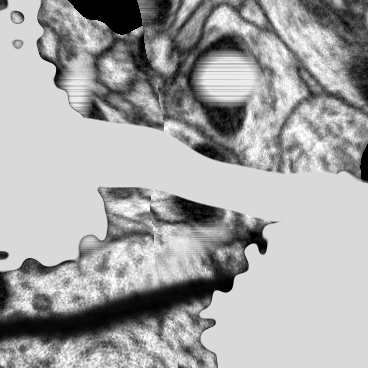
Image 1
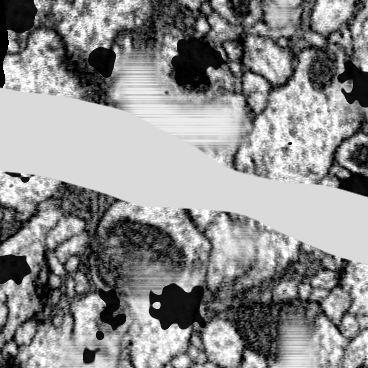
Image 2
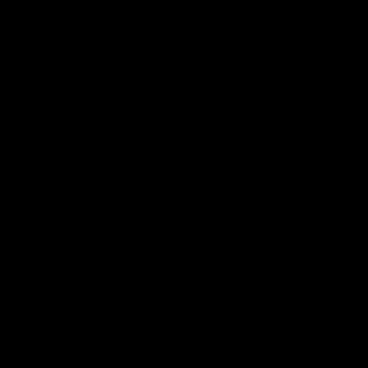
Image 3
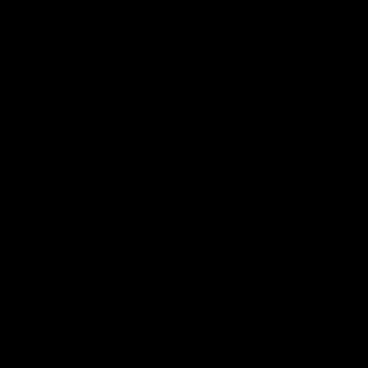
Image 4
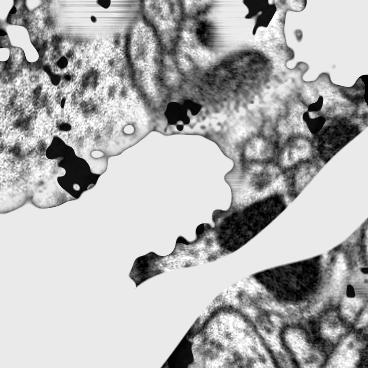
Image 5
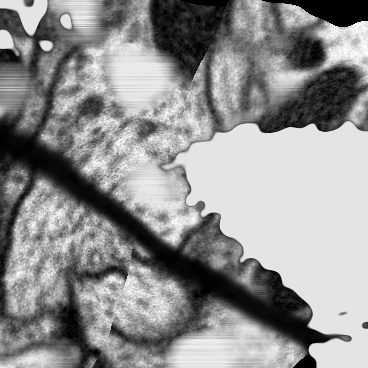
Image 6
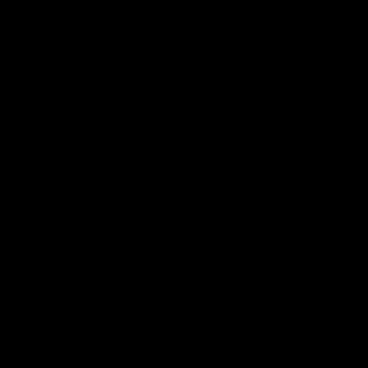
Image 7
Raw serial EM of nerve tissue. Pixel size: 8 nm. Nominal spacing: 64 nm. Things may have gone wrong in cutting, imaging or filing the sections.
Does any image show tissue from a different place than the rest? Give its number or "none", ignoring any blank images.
2

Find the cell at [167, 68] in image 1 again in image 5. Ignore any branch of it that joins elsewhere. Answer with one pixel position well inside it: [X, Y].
[300, 149]

